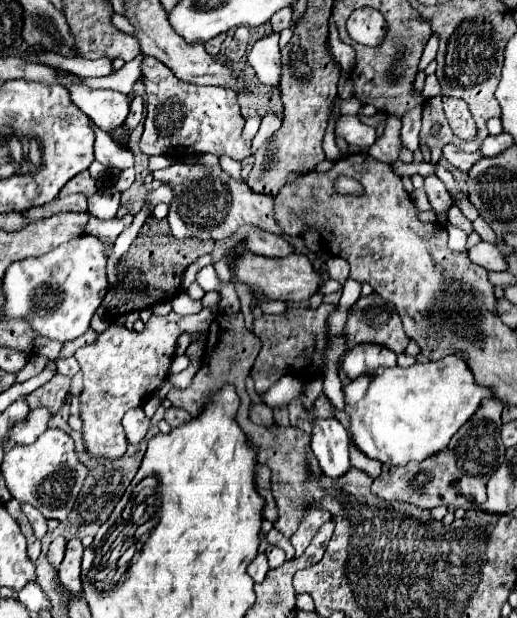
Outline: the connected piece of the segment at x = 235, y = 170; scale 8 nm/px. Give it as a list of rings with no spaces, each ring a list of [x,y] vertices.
[[[219,156],[219,160],[221,160],[221,168],[223,168],[225,172],[229,172],[231,176],[243,180],[243,178],[241,178],[241,162],[237,162],[237,160],[229,158],[229,156]]]

